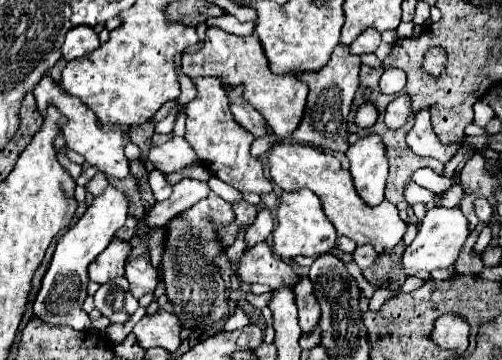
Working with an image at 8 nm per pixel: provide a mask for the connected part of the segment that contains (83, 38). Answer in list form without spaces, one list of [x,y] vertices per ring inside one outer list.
[[[76,26],[66,34],[66,42],[62,46],[64,58],[82,58],[94,52],[100,46],[98,34],[88,26]]]

